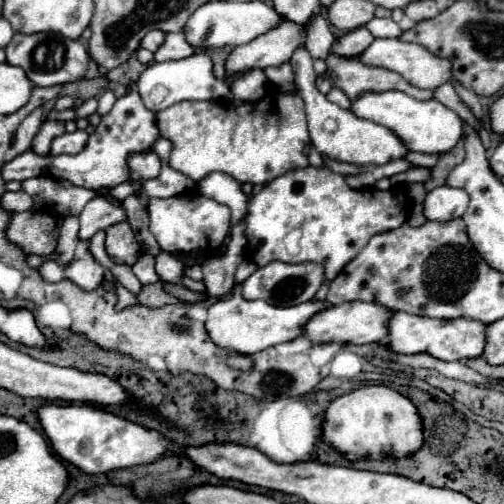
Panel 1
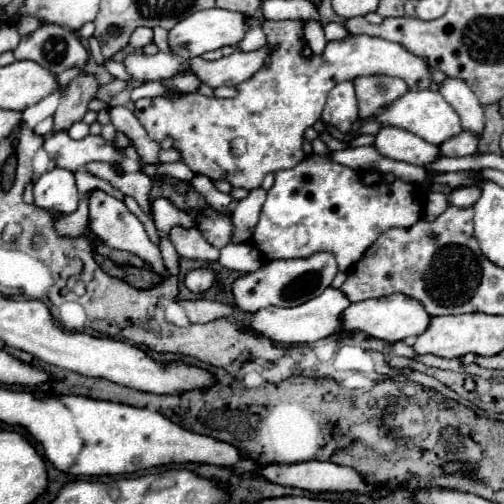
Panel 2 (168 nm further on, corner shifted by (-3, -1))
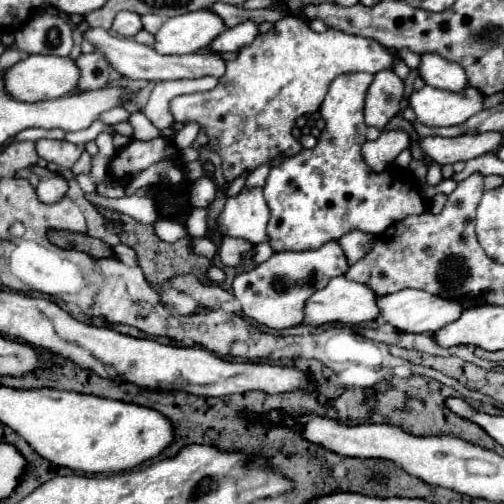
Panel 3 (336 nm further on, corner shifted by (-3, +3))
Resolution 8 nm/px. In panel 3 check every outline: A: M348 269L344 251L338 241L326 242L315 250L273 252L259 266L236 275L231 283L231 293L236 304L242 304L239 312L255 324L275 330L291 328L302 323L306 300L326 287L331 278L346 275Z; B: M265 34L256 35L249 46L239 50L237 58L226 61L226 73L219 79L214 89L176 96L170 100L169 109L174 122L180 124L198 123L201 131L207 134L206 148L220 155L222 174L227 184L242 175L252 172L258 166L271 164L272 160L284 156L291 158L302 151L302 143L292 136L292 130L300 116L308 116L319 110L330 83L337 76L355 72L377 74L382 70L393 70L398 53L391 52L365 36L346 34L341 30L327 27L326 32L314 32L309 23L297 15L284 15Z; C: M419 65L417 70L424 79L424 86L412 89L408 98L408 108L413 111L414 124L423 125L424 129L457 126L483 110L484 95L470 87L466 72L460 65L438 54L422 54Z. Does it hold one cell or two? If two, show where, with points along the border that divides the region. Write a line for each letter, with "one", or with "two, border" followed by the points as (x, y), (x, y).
A: one
B: one
C: two, border (424, 83), (453, 93), (461, 93), (469, 87)

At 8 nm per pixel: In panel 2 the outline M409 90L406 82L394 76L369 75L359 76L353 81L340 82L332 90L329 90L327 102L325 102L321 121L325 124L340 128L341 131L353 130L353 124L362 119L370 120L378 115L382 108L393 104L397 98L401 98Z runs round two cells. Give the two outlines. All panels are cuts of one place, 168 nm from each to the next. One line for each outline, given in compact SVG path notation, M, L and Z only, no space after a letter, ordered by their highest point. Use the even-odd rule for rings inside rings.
M369 75L353 79L359 119L370 120L382 108L393 104L409 90L406 82L394 76Z
M353 81L340 82L329 90L321 121L340 128L341 131L353 130L353 124L359 119L359 108Z

